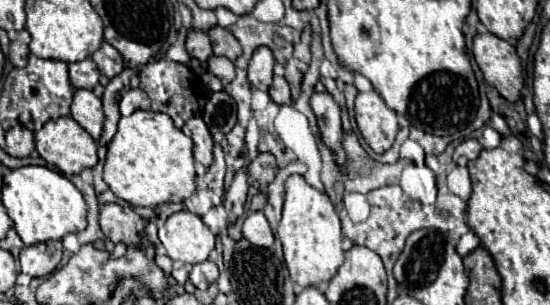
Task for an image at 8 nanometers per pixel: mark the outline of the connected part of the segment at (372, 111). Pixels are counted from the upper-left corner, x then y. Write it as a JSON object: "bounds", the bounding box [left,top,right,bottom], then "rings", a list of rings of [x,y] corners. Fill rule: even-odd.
{"bounds":[355,91,397,153],"rings":[[[377,91],[359,93],[355,99],[355,121],[365,143],[375,153],[385,153],[395,143],[397,113],[385,105]]]}

